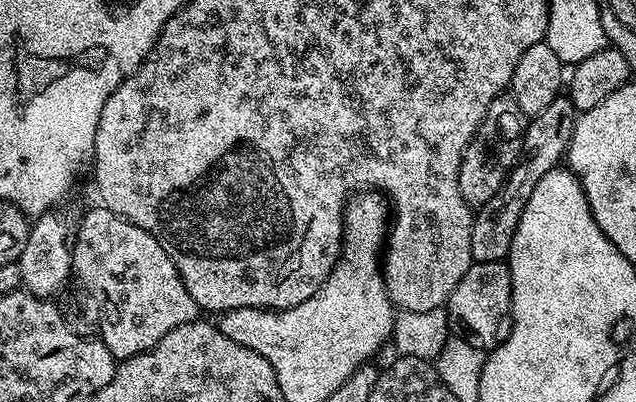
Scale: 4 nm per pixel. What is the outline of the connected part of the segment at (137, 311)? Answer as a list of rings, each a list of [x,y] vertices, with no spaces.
[[[102,207],[91,209],[79,221],[79,230],[74,230],[73,240],[71,241],[71,272],[74,280],[80,281],[82,292],[95,302],[101,314],[101,340],[105,347],[109,347],[109,351],[117,359],[126,359],[143,353],[146,349],[154,349],[157,343],[161,343],[161,339],[165,339],[165,335],[182,330],[195,316],[201,313],[199,304],[189,295],[189,291],[185,287],[185,283],[181,279],[181,275],[177,271],[177,267],[173,267],[173,259],[169,259],[169,255],[165,255],[165,251],[161,251],[161,243],[157,243],[157,239],[153,239],[153,235],[149,235],[141,227],[137,227],[133,223],[129,223],[121,215],[117,215],[113,211]]]

